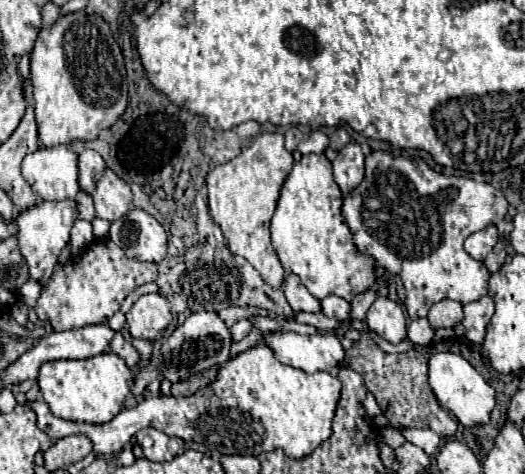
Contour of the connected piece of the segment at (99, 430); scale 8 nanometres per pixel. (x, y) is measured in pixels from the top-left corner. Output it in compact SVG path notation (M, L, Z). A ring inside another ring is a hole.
M255 346L237 358L225 362L221 368L221 374L217 376L217 382L213 386L205 386L197 394L189 398L173 398L173 396L159 396L159 398L145 398L131 410L121 410L111 422L105 424L79 424L79 422L67 422L61 418L55 418L45 402L33 402L31 408L37 414L37 428L45 434L61 440L71 434L87 436L93 444L95 454L117 454L139 430L153 426L167 436L179 436L185 442L201 442L215 454L247 454L247 456L259 456L261 452L271 452L275 448L281 448L289 458L305 458L309 456L321 442L325 442L333 432L333 416L335 408L341 396L341 382L339 378L331 376L329 372L315 372L307 374L303 370L285 366L277 362L273 352L267 346Z

